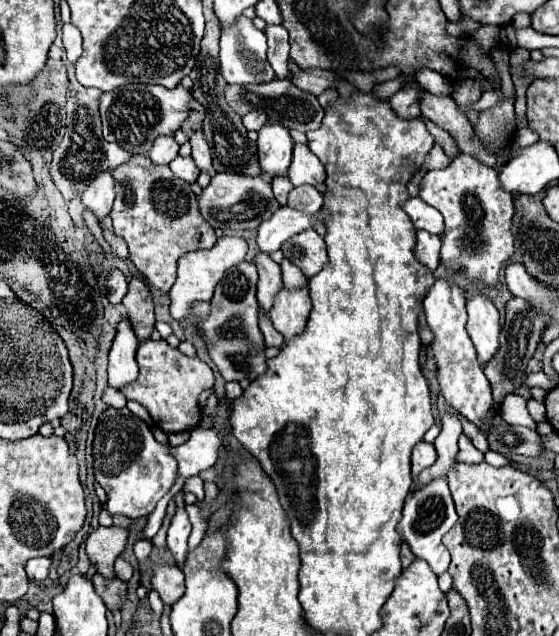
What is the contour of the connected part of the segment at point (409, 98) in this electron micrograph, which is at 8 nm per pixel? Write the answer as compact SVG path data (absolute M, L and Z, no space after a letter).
M409 82L405 88L401 88L395 96L391 96L391 108L401 118L417 118L421 114L421 94L425 90L419 86L419 82Z

